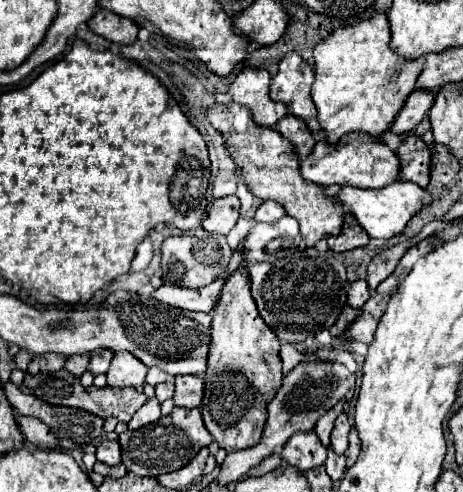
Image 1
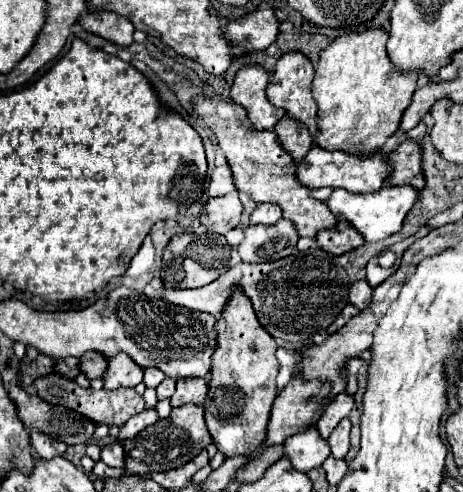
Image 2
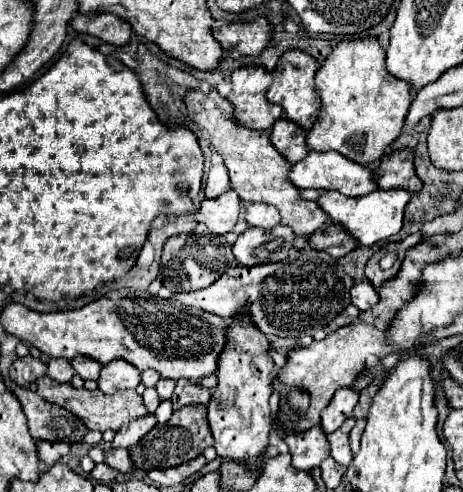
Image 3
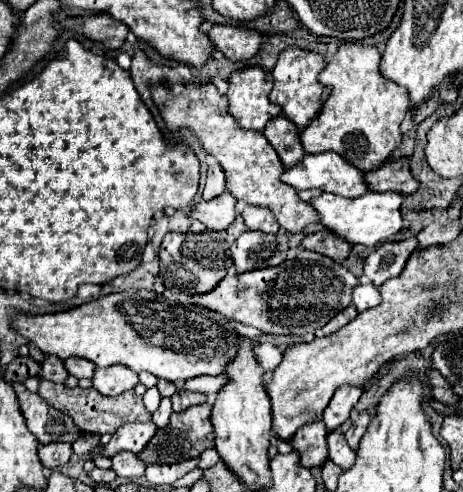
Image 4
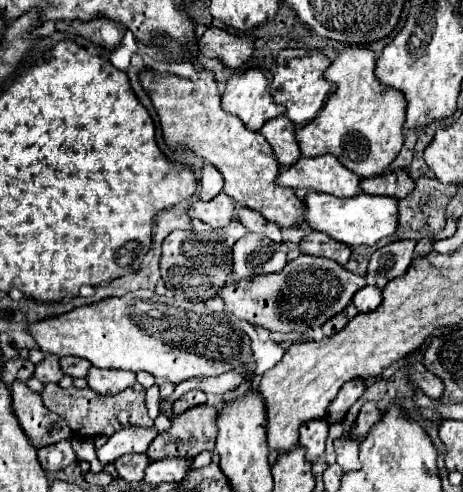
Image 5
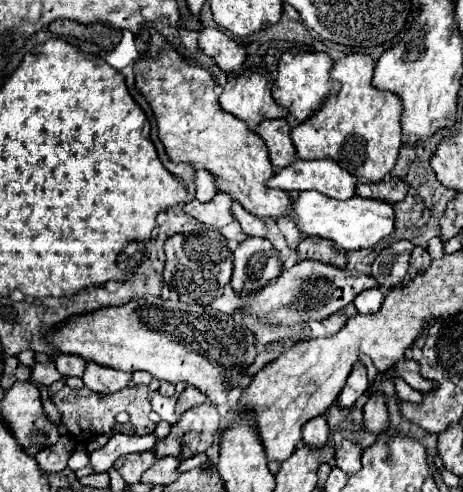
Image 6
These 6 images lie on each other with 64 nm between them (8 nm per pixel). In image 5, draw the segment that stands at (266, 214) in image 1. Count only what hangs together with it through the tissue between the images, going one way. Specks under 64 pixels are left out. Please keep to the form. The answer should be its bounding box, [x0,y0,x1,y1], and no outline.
[238,208,282,242]

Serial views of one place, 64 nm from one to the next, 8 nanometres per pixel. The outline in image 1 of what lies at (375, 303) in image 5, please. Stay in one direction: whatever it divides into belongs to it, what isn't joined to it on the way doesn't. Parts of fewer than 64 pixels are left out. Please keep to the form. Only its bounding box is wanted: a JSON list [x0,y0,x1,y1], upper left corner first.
[348,280,370,308]

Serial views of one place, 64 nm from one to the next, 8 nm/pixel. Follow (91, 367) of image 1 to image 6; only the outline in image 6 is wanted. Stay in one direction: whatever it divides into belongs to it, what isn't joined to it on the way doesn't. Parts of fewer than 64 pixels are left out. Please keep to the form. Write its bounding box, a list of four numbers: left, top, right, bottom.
[54,354,86,376]

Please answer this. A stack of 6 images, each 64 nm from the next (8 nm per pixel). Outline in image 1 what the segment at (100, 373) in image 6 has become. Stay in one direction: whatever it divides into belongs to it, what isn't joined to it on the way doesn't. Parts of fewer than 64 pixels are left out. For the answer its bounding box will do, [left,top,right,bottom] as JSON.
[108,352,148,388]

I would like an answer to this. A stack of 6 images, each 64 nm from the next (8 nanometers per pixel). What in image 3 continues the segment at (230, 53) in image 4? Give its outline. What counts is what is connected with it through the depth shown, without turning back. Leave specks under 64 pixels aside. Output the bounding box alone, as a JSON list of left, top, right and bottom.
[212,18,272,56]

